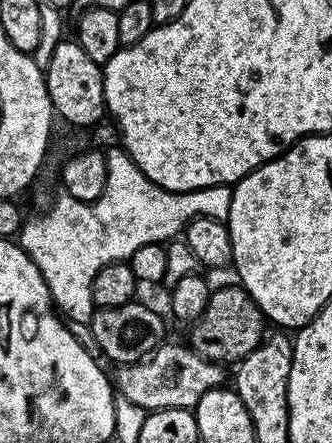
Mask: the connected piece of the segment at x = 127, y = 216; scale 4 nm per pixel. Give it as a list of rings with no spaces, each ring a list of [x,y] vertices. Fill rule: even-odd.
[[[107,149],[105,155],[106,187],[97,200],[81,202],[70,194],[59,193],[59,198],[43,214],[38,214],[35,218],[27,217],[20,231],[23,252],[34,261],[40,276],[44,276],[44,284],[48,284],[50,299],[53,300],[55,307],[71,322],[89,323],[94,311],[93,281],[106,265],[125,263],[138,248],[145,245],[170,242],[194,218],[229,219],[232,208],[234,192],[230,186],[209,186],[203,190],[189,190],[177,194],[175,190],[165,190],[152,180],[148,180],[148,176],[140,172],[138,165],[130,159],[125,150]]]

